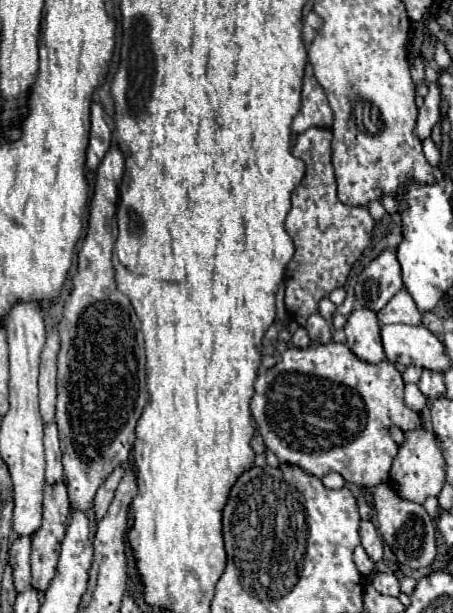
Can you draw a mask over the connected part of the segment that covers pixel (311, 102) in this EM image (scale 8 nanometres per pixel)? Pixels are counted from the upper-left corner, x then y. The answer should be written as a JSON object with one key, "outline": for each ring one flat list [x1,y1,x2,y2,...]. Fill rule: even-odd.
{"outline":[[306,64,304,84,302,84,302,108,292,122,292,132,298,134,298,132,304,132,306,128,312,128,312,126,330,128,332,126,332,110,328,106,324,88,314,78,312,66]]}

